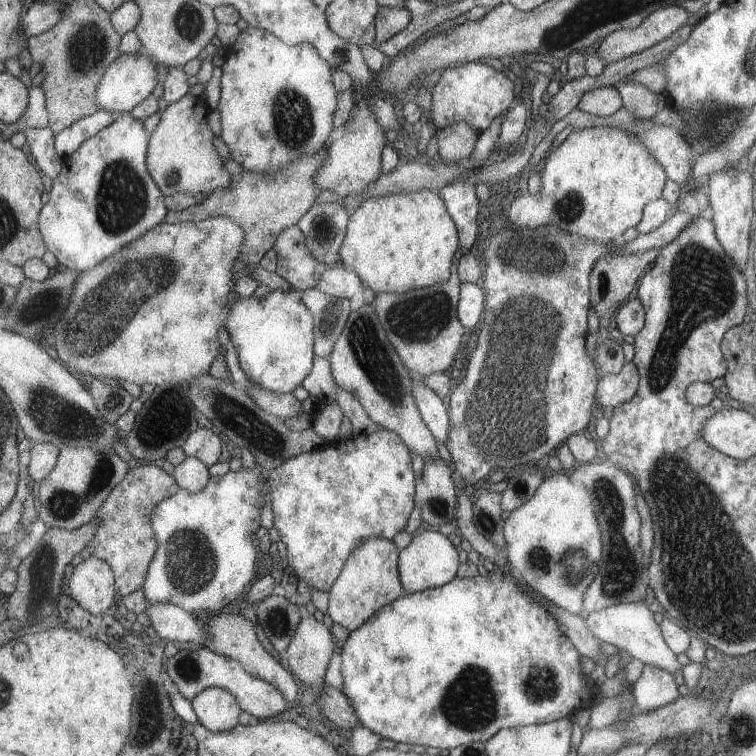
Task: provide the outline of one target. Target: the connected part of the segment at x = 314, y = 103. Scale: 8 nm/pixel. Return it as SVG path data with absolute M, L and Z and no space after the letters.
M247 26L241 32L238 32L237 38L225 48L225 55L223 58L223 64L221 64L221 76L220 76L220 88L219 98L217 101L217 112L219 112L220 120L220 137L225 143L225 146L229 149L231 154L231 160L235 164L239 164L245 172L279 172L283 170L289 162L301 158L301 156L311 156L315 152L319 152L323 146L329 141L329 139L336 132L334 123L331 120L334 118L335 110L335 89L334 84L331 84L331 70L329 70L329 64L325 64L325 60L318 54L314 46L311 43L295 44L293 46L287 46L282 39L278 39L270 31L263 30L259 27Z

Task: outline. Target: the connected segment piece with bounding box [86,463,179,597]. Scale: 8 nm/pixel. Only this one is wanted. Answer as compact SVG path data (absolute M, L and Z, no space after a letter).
M132 463L123 480L111 489L99 510L95 510L93 517L99 520L99 524L86 547L91 550L91 557L103 560L111 567L115 590L122 597L142 588L147 566L158 549L155 532L151 527L151 510L165 498L173 496L178 489L174 477L161 468L152 463L145 466Z

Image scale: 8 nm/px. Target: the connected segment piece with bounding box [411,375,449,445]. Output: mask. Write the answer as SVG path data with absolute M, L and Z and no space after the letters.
M412 375L413 388L411 388L411 396L415 401L415 406L419 409L419 416L426 423L426 426L430 429L431 434L445 445L447 442L447 426L448 414L443 406L441 399L433 392L429 390L427 386L423 386L421 378Z

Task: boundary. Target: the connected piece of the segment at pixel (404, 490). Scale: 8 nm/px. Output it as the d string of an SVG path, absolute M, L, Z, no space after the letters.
M387 429L377 430L373 434L360 434L351 436L348 439L341 439L339 441L325 444L319 448L301 452L297 456L291 456L289 460L281 461L281 464L267 472L269 480L269 498L271 500L271 512L273 513L272 526L279 532L279 540L285 544L285 558L287 564L293 568L293 574L299 580L305 582L307 588L313 588L313 590L321 590L321 592L327 592L339 572L343 562L347 560L347 556L350 552L353 552L355 548L359 548L363 544L363 540L371 538L371 536L379 536L379 538L385 538L385 540L391 540L397 532L403 530L407 518L409 518L409 512L411 512L411 506L413 506L413 488L415 488L415 478L413 478L413 472L411 472L411 456L409 456L409 450L407 450L406 444L403 444L402 438L399 438L398 434Z

